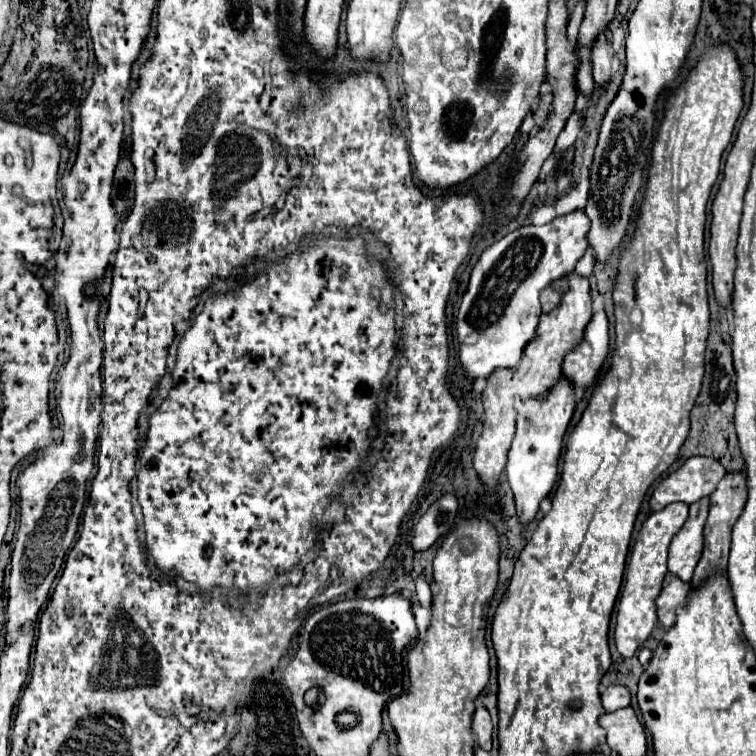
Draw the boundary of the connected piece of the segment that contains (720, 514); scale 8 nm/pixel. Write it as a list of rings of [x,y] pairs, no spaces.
[[[731,471],[725,473],[725,477],[719,481],[717,489],[709,495],[711,505],[709,505],[709,517],[705,523],[705,547],[703,555],[699,559],[699,565],[695,567],[695,575],[691,585],[697,587],[707,575],[715,571],[725,571],[727,569],[727,557],[729,557],[729,547],[731,547],[731,529],[739,515],[743,513],[745,501],[747,501],[747,477],[743,471]]]

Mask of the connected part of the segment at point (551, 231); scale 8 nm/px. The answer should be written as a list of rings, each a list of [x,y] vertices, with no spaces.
[[[573,211],[567,215],[555,217],[551,223],[535,227],[519,227],[505,235],[501,241],[493,243],[477,261],[469,287],[463,295],[459,313],[457,313],[457,339],[459,339],[459,361],[467,379],[487,379],[495,369],[511,369],[519,363],[523,349],[531,337],[535,337],[535,329],[541,317],[539,293],[547,283],[561,279],[565,273],[575,269],[575,263],[583,257],[587,249],[587,233],[591,221],[585,211]]]

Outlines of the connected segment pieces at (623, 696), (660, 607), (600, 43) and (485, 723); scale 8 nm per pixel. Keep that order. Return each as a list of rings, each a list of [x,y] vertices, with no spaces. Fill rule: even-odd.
[[[613,685],[601,693],[601,703],[607,711],[617,711],[617,709],[623,709],[631,703],[631,693],[623,685]]]
[[[667,573],[665,581],[663,581],[663,591],[661,595],[655,599],[655,605],[657,605],[657,619],[659,623],[669,629],[673,623],[675,623],[675,609],[679,605],[683,605],[683,601],[687,599],[689,595],[689,589],[691,585],[689,583],[683,583],[679,581],[675,575]]]
[[[595,39],[595,45],[591,47],[591,67],[597,85],[605,85],[611,79],[611,59],[613,59],[611,43],[607,39]]]
[[[477,707],[473,717],[473,731],[477,735],[477,745],[485,751],[491,751],[491,739],[493,739],[493,725],[489,711],[485,707]]]

